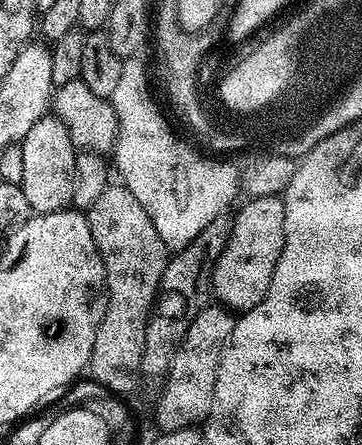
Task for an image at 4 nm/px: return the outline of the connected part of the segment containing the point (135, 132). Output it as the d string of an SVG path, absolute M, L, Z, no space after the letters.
M126 57L122 60L120 81L116 84L116 93L112 100L114 112L118 118L118 139L114 143L112 163L122 174L121 182L144 205L144 213L152 217L152 225L156 225L156 233L160 233L160 241L164 241L167 252L173 253L184 249L203 229L216 217L227 214L230 202L240 195L240 171L230 163L221 163L218 159L209 159L198 151L193 151L176 132L170 128L168 120L162 116L162 111L150 100L146 90L150 83L146 80L146 67L141 58Z

